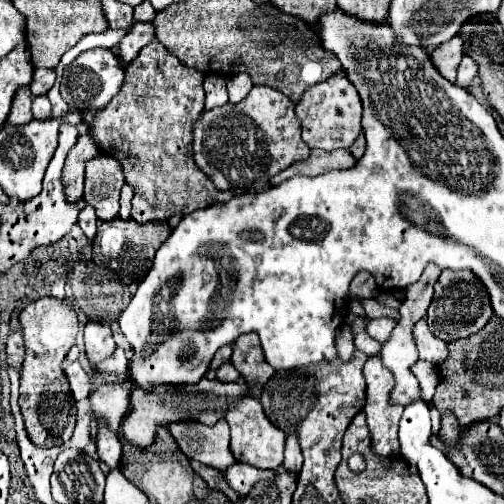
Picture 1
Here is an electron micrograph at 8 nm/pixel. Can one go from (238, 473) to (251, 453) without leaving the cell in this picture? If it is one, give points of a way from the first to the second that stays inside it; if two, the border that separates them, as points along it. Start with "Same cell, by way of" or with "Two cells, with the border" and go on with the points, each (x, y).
Two cells, with the border (236, 462), (252, 465), (252, 467), (257, 467), (258, 469), (276, 471)

